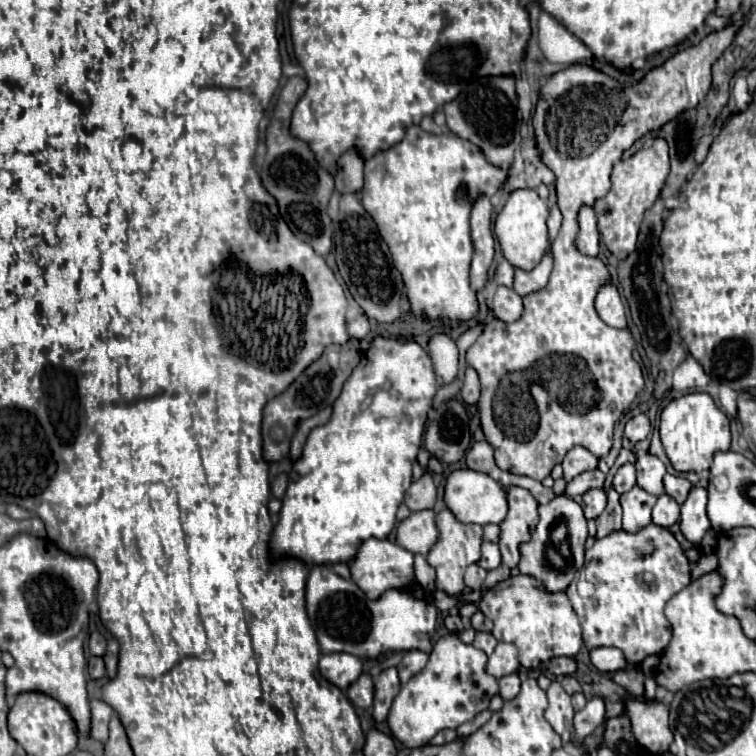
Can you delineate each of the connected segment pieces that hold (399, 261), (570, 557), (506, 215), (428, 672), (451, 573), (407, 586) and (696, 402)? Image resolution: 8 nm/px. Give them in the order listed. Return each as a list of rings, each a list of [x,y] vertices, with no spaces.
[[[412,125],[408,127],[406,131],[406,137],[390,147],[388,151],[382,151],[378,155],[374,155],[372,159],[368,159],[364,163],[364,189],[360,193],[360,199],[362,199],[362,205],[364,209],[372,215],[372,219],[376,221],[376,227],[382,235],[382,239],[388,243],[390,247],[390,255],[392,255],[392,263],[394,267],[402,273],[402,279],[404,279],[404,285],[406,285],[406,295],[410,297],[410,305],[412,305],[412,315],[416,317],[426,317],[426,319],[438,319],[438,317],[448,317],[448,319],[458,319],[458,321],[466,321],[466,319],[472,319],[476,313],[478,313],[478,301],[476,301],[476,293],[470,289],[470,279],[468,279],[468,271],[470,271],[470,259],[472,259],[472,239],[470,239],[470,207],[474,205],[476,197],[480,193],[486,193],[486,195],[494,195],[502,183],[506,179],[506,171],[490,165],[486,161],[486,157],[482,157],[482,151],[466,141],[466,139],[460,139],[460,137],[446,137],[446,135],[432,135],[428,131],[422,131],[420,125]]]
[[[560,495],[546,505],[538,505],[538,517],[534,533],[530,529],[530,541],[520,545],[518,569],[540,581],[546,593],[562,593],[584,565],[584,543],[588,537],[586,517],[582,507],[566,495]]]
[[[534,189],[512,191],[504,209],[498,213],[498,217],[494,221],[494,233],[498,237],[502,255],[508,259],[508,263],[512,267],[530,271],[544,257],[544,253],[548,251],[548,245],[550,245],[546,219],[548,219],[548,205],[546,205],[546,201],[542,201],[538,197],[538,193]]]
[[[456,633],[440,637],[428,655],[426,667],[402,685],[400,693],[394,697],[388,713],[392,735],[404,747],[422,747],[438,731],[456,729],[458,725],[472,721],[480,711],[488,709],[490,699],[498,693],[498,679],[484,671],[486,659],[486,653],[474,645],[462,643]]]
[[[444,509],[436,515],[436,527],[438,527],[438,541],[434,543],[434,547],[428,551],[426,561],[434,567],[436,571],[436,579],[434,585],[436,589],[456,597],[462,593],[464,589],[464,571],[468,565],[476,563],[480,557],[480,543],[482,543],[482,527],[474,527],[474,525],[464,525],[460,521],[456,521],[456,517]]]
[[[368,539],[360,545],[358,555],[354,557],[354,561],[350,563],[350,573],[352,573],[352,581],[366,593],[366,597],[370,599],[378,599],[382,593],[386,593],[388,589],[402,589],[402,591],[410,591],[410,595],[414,595],[416,599],[424,599],[426,591],[424,587],[416,581],[414,577],[414,555],[406,549],[402,549],[396,543],[390,543],[388,539]]]
[[[696,391],[678,397],[664,407],[660,415],[660,439],[676,471],[700,473],[712,465],[714,453],[730,449],[730,423],[708,393]]]

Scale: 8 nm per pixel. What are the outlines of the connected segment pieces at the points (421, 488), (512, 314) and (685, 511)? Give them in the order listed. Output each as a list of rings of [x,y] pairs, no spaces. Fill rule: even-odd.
[[[424,471],[424,475],[418,481],[412,481],[410,489],[404,493],[404,503],[410,511],[422,511],[432,509],[436,503],[436,485],[432,481],[432,475]]]
[[[496,287],[492,311],[502,321],[516,321],[522,315],[522,299],[510,287]]]
[[[692,487],[688,499],[682,503],[680,529],[688,541],[698,545],[706,531],[710,529],[710,519],[706,515],[706,489]]]

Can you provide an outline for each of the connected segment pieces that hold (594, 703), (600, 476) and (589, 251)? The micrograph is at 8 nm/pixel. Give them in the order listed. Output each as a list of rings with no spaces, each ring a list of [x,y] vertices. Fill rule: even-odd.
[[[592,697],[584,709],[580,709],[574,717],[574,727],[576,727],[576,737],[578,743],[584,741],[586,735],[590,735],[596,727],[600,727],[606,719],[606,709],[602,697]]]
[[[600,469],[586,471],[586,473],[576,475],[576,477],[566,485],[566,495],[568,495],[568,493],[570,493],[570,497],[574,497],[574,495],[584,495],[586,489],[602,487],[602,485],[604,485],[604,473],[602,473]]]
[[[582,209],[578,213],[578,239],[576,239],[576,249],[582,255],[598,255],[600,249],[600,235],[596,229],[596,217],[590,209]]]

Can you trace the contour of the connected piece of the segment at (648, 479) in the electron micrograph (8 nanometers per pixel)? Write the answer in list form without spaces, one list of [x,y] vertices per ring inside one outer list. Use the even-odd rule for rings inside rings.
[[[640,453],[636,459],[636,485],[652,495],[662,495],[664,493],[664,485],[662,485],[662,477],[666,475],[666,467],[664,463],[654,457],[652,453]]]

